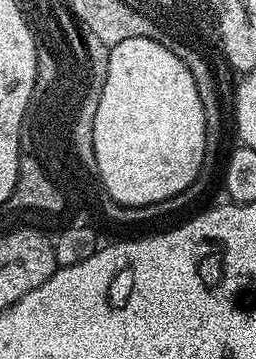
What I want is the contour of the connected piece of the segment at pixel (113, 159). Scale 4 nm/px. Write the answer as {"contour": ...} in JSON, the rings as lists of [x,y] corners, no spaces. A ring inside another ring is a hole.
{"contour":[[[149,37],[122,39],[110,51],[105,86],[94,115],[93,149],[103,190],[122,206],[156,203],[194,183],[206,151],[202,102],[190,71],[165,42]]]}

